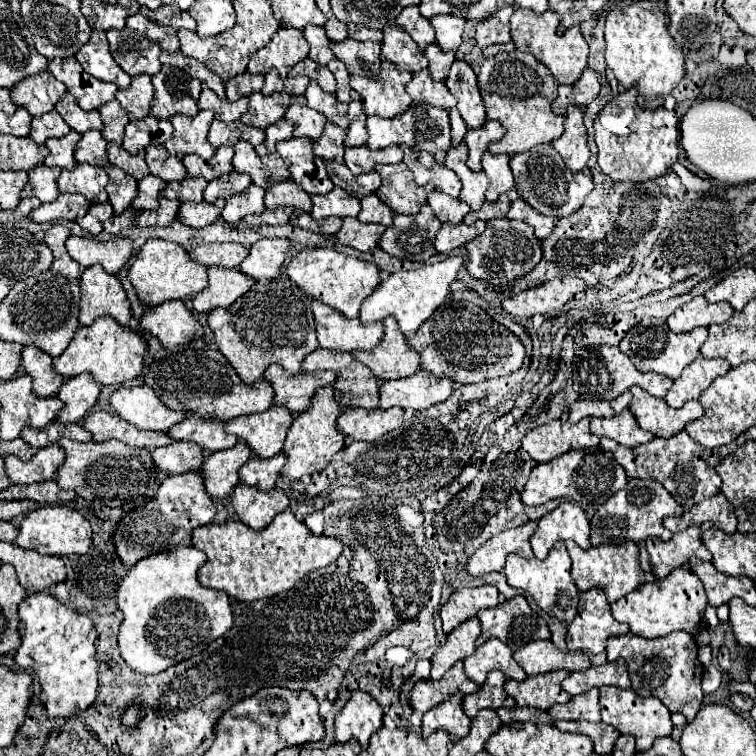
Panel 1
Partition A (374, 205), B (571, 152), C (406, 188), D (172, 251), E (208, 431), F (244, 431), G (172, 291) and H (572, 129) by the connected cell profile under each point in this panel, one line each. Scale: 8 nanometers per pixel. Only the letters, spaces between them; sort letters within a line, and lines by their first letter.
A
B H
C
D G
E
F

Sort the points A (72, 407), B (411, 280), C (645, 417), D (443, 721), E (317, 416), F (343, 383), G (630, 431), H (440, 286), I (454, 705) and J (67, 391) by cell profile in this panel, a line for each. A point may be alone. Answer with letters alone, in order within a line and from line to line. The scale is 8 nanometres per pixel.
A J
B H
C
D I
E
F
G

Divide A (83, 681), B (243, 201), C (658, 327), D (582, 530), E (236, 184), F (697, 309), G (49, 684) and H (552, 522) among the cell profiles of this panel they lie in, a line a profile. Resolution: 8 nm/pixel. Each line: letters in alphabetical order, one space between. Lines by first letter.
A G
B
C
D H
E
F

